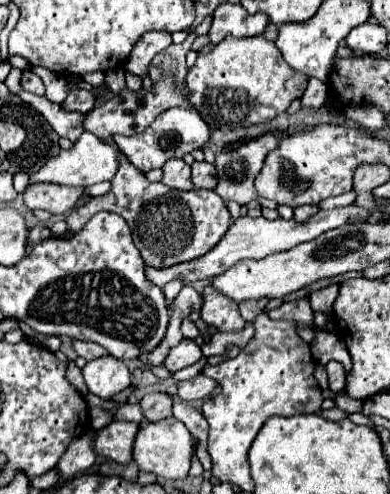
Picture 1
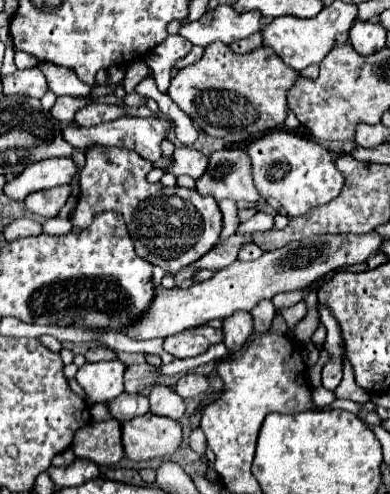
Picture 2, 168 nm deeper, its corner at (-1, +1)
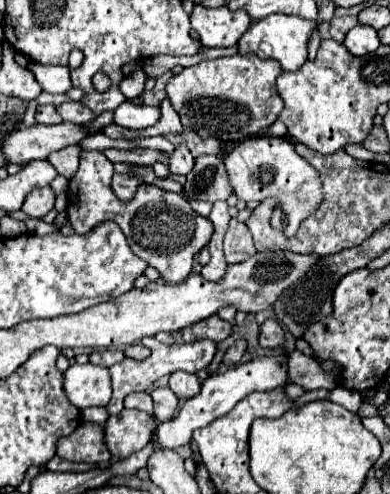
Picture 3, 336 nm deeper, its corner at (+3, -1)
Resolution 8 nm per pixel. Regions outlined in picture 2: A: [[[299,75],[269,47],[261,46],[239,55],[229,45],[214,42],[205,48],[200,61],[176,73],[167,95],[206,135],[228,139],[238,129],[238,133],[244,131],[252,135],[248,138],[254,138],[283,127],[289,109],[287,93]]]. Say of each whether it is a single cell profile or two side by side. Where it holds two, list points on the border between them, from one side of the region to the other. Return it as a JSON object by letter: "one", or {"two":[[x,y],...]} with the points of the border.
{"A":"one"}

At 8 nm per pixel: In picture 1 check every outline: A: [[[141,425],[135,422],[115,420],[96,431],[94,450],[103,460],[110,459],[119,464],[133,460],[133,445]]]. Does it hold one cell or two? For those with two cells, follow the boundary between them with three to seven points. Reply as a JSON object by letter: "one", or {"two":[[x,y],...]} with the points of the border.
{"A":"one"}

